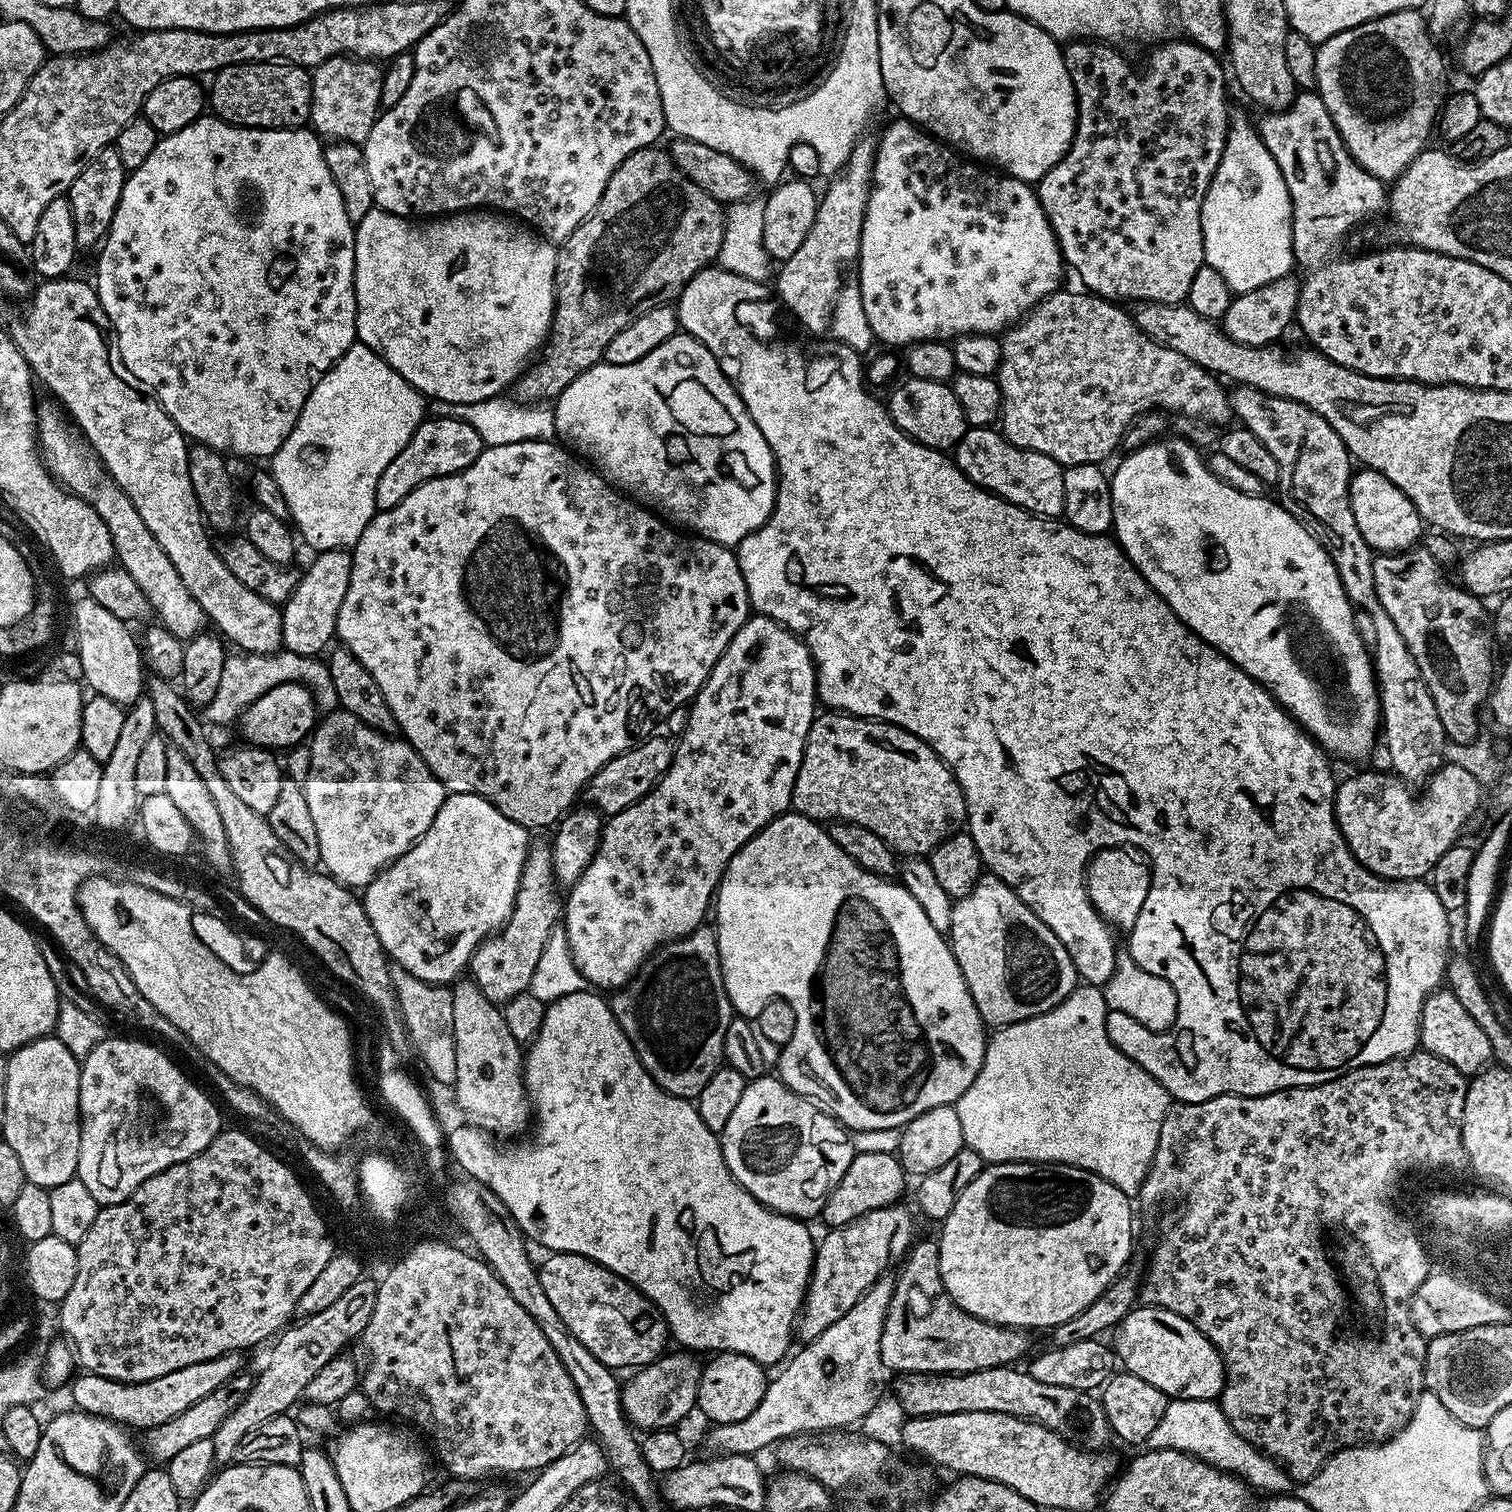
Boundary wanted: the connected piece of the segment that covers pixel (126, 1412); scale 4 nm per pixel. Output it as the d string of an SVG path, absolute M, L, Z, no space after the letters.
M231 1352L194 1366L186 1366L182 1370L173 1370L170 1374L162 1374L162 1378L150 1378L150 1382L137 1384L102 1378L93 1372L80 1374L72 1384L72 1400L76 1403L73 1405L81 1412L101 1416L129 1429L157 1428L162 1426L162 1422L170 1422L174 1414L182 1414L186 1406L194 1406L198 1398L206 1398L210 1390L218 1390L218 1386L237 1375L241 1371L240 1358L240 1352Z

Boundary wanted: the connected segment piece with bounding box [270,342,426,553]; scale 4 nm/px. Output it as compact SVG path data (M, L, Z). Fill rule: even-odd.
M359 342L352 344L346 350L346 354L342 354L342 358L338 358L338 362L332 369L312 387L306 402L302 406L302 414L298 414L298 422L294 422L294 426L288 437L282 442L282 446L270 457L270 464L272 464L270 471L273 478L278 482L278 490L282 490L282 498L286 498L286 506L290 506L290 520L298 533L299 539L303 543L305 540L312 547L313 553L338 550L339 548L348 550L358 542L362 530L366 530L366 526L378 511L376 506L378 478L382 478L382 470L386 470L386 466L390 466L390 462L394 462L398 450L402 450L402 446L406 446L406 442L410 442L416 427L425 420L424 404L426 405L425 397L421 396L419 390L410 386L410 382L406 382L406 378L402 378L402 374L398 374L398 370L394 370L379 354L370 350L370 346Z

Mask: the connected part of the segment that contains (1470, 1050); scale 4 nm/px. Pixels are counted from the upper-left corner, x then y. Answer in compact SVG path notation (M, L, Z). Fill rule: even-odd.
M1437 990L1426 998L1420 1015L1419 1047L1438 1058L1446 1058L1446 1062L1458 1066L1461 1074L1469 1078L1483 1072L1493 1059L1490 1038L1486 1038L1478 1022L1470 1018L1470 1013L1462 1007L1458 998L1454 998L1451 990Z

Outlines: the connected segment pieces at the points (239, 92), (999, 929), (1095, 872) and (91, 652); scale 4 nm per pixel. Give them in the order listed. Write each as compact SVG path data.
M287 62L226 66L211 77L206 100L227 124L241 128L303 128L312 118L312 78L307 68Z
M984 878L962 899L952 906L952 931L950 933L952 953L962 970L962 978L978 1006L978 1014L985 1025L993 1029L1004 1028L1038 1014L1046 1014L1058 1002L1062 1002L1078 987L1078 973L1066 946L1042 922L1022 898L999 878Z
M1100 844L1100 848L1088 850L1088 856L1090 862L1080 872L1080 880L1084 880L1084 896L1088 896L1088 908L1096 912L1096 920L1100 920L1100 908L1096 904L1148 904L1148 896L1156 888L1156 860L1152 860L1148 848L1140 848L1140 844Z
M90 598L83 599L72 608L72 628L76 631L74 651L81 658L83 683L88 683L92 687L91 691L97 696L105 696L125 706L133 704L146 688L146 667L142 659L141 645L137 637L136 640L132 637L132 632L128 629L131 627L125 621L114 618L114 614L110 614L110 610L103 606L98 606L98 602Z

